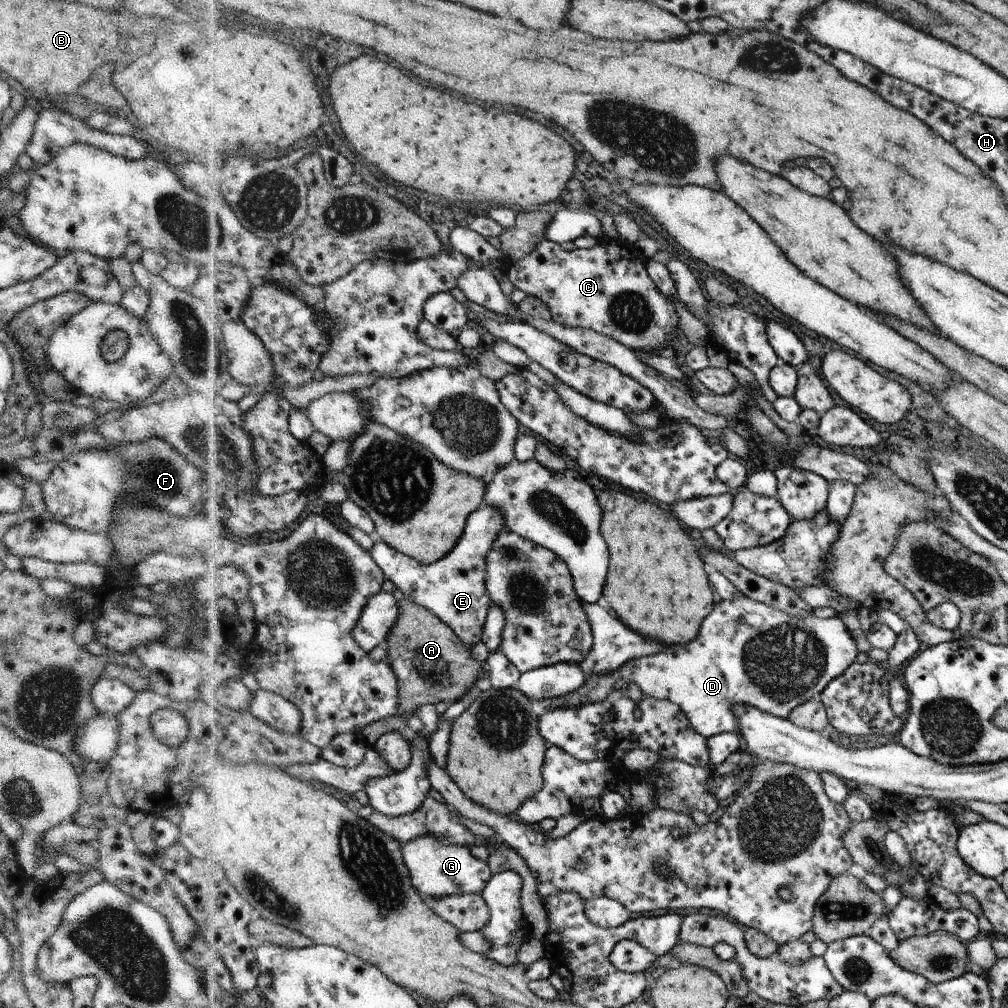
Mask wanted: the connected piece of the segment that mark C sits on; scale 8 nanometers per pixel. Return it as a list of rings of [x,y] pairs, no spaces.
[[[545,238],[534,253],[516,261],[506,262],[503,269],[514,288],[546,303],[555,322],[568,327],[594,330],[634,352],[654,350],[678,326],[678,314],[674,310],[673,302],[659,292],[658,286],[647,272],[645,259],[633,244],[610,242],[602,238],[593,248],[564,251],[560,245]]]

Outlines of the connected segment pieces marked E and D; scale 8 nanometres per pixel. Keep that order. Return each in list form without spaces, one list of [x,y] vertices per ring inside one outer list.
[[[483,504],[467,520],[462,538],[454,551],[432,565],[424,565],[381,540],[378,540],[372,554],[376,563],[384,570],[387,579],[392,581],[407,599],[435,613],[456,632],[456,637],[464,647],[473,648],[481,642],[487,613],[492,604],[486,588],[486,559],[499,533],[506,529],[503,520],[504,517],[497,512],[497,509]]]
[[[739,595],[717,604],[691,643],[666,646],[658,653],[630,660],[616,674],[620,686],[627,687],[634,682],[644,697],[678,705],[696,732],[710,739],[721,733],[739,732],[740,720],[733,711],[739,705],[789,719],[797,707],[818,698],[832,680],[857,662],[858,654],[858,646],[839,615],[828,619],[820,619],[813,614],[792,617],[771,605]]]

